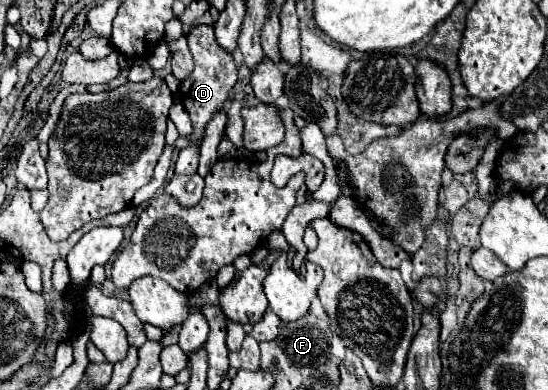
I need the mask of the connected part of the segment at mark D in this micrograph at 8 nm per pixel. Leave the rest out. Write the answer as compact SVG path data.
M197 25L189 31L187 35L189 41L189 49L193 53L193 61L195 61L195 69L193 73L181 81L179 85L179 101L185 105L187 113L191 115L191 123L193 123L193 135L189 135L185 141L177 141L175 147L189 147L195 145L199 147L201 139L203 139L203 131L207 127L207 123L211 121L211 117L223 109L225 101L229 99L229 93L237 81L237 61L229 51L223 51L217 41L215 41L215 33L211 25Z

